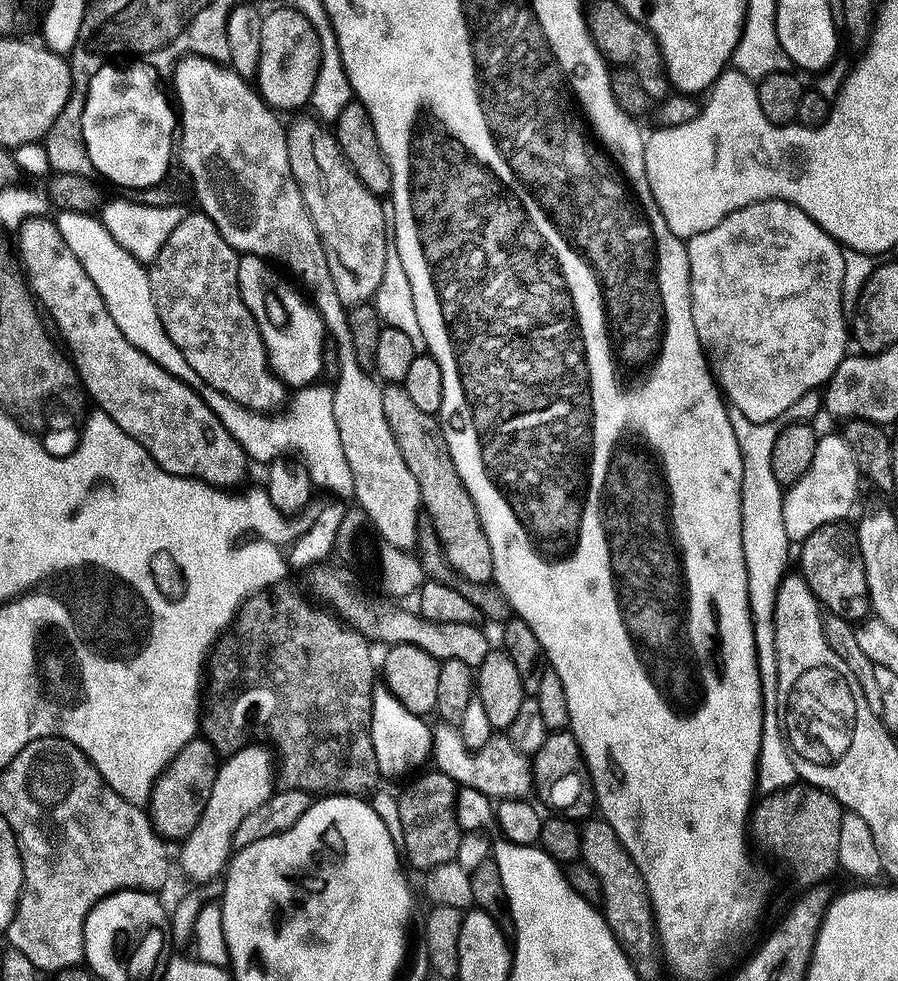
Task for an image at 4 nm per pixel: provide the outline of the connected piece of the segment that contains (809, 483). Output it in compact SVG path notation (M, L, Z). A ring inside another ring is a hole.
M821 435L818 454L814 454L814 466L810 466L808 473L784 494L784 517L789 541L806 541L810 534L822 530L822 526L847 521L847 516L856 508L860 484L862 485L862 475L858 462L855 461L855 454L844 441L843 435Z

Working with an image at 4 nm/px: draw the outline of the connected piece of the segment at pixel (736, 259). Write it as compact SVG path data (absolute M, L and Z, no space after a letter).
M781 200L758 202L754 206L746 206L746 210L738 210L722 222L722 226L714 226L714 230L706 230L706 234L698 234L687 241L690 258L690 278L692 279L692 313L694 326L698 330L698 338L704 347L704 355L708 357L708 367L716 377L717 385L731 407L742 410L746 418L755 424L774 424L783 421L788 411L803 397L819 391L827 386L832 376L842 366L850 349L850 320L843 312L843 279L846 263L843 257L845 249L818 222L814 222L798 206L787 204Z

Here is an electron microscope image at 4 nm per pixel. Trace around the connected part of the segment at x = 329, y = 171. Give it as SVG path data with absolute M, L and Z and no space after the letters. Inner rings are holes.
M319 119L300 120L288 128L288 149L290 150L290 166L294 170L294 178L302 190L302 198L308 207L310 218L322 238L322 246L326 250L326 262L330 262L330 275L334 277L334 287L338 290L338 298L342 298L345 308L351 310L363 304L372 304L379 294L379 287L385 277L390 241L387 232L384 212L385 201L375 196L354 174L350 162L340 153L340 143L335 135L328 132Z

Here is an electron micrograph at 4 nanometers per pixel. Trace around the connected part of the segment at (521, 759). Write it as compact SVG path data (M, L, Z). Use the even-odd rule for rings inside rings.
M441 723L432 737L435 767L460 786L473 788L493 802L506 800L527 801L533 795L532 760L517 750L507 735L493 735L480 751L472 751L463 741L459 727Z

